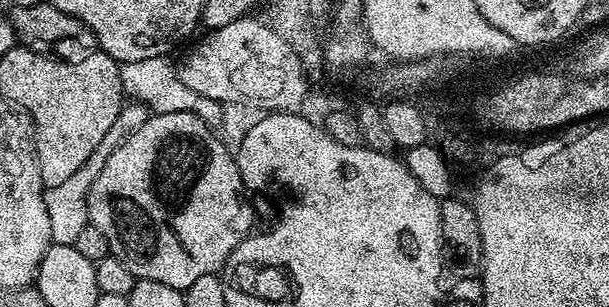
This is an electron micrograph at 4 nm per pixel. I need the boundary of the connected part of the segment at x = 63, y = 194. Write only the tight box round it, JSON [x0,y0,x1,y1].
[44,102,149,245]

